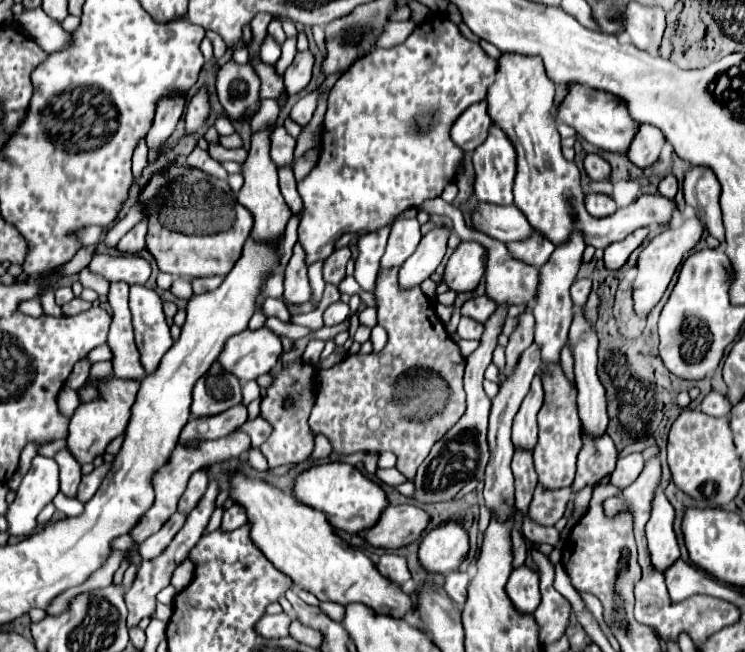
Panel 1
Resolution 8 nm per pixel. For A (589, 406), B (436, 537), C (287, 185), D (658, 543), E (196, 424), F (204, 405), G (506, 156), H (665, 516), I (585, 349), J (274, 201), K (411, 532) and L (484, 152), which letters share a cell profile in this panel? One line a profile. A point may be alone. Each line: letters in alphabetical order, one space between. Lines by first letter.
A I
B
C
D H
E
F
G L
J
K

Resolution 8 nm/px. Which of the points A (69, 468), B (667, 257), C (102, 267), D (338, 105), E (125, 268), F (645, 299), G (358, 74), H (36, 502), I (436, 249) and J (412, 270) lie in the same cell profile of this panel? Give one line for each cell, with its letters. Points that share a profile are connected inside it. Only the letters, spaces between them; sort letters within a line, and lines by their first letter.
A
B F
C E
D G
H
I J

